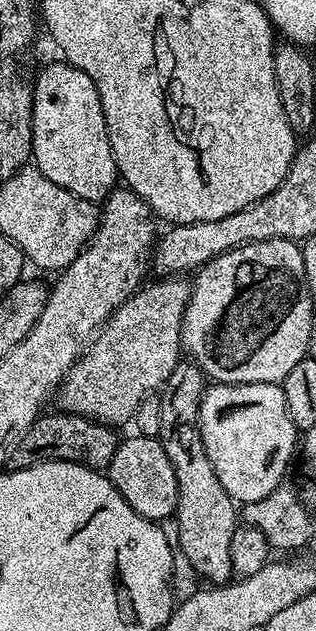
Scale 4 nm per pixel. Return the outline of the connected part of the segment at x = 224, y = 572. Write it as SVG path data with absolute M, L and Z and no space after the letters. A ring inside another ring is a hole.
M180 362L175 365L157 396L160 422L157 439L169 462L173 462L177 478L177 502L173 517L179 539L177 551L189 558L189 566L193 566L196 576L216 586L227 584L233 576L230 543L237 529L237 504L225 486L221 486L213 470L213 462L209 462L209 454L205 454L205 446L201 442L199 397L204 387L203 380L205 373L195 363Z

